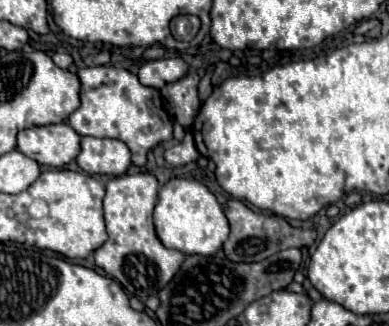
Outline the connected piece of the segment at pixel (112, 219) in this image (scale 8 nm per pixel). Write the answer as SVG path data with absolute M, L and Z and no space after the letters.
M132 173L110 179L104 195L108 241L94 251L94 263L116 279L126 293L138 297L142 303L146 303L148 295L156 295L160 287L166 287L184 261L184 255L166 249L160 239L156 239L152 211L158 203L158 187L158 179L152 173Z

